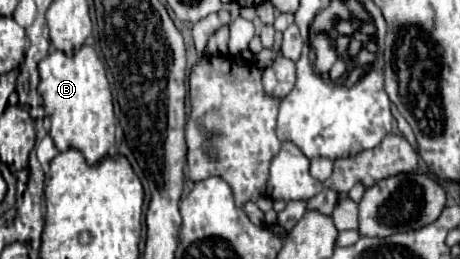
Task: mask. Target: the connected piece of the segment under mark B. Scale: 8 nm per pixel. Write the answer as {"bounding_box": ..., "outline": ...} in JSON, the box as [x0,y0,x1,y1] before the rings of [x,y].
{"bounding_box":[38,45,114,165],"outline":[[[84,45],[76,55],[68,57],[62,51],[52,51],[38,65],[40,85],[38,93],[44,99],[44,111],[50,117],[50,137],[58,151],[78,149],[88,165],[100,163],[110,145],[114,145],[114,107],[110,83],[106,79],[104,65],[100,63],[96,51]]]}

